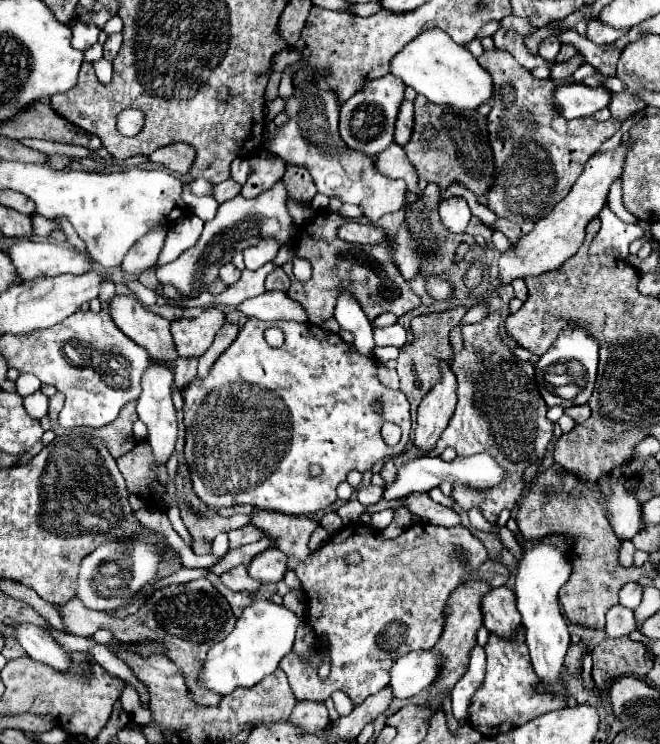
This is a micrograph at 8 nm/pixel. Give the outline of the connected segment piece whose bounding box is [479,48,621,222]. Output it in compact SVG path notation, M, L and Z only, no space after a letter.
M493 48L483 52L479 64L489 70L495 86L493 108L487 116L489 144L495 158L495 182L487 192L487 206L497 216L537 222L569 194L587 160L621 128L621 122L613 118L597 122L593 116L565 120L553 104L553 80L535 78L505 50Z

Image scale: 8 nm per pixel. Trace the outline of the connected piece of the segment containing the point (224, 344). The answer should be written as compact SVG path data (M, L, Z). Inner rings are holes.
M227 322L227 324L217 332L217 336L215 336L213 344L209 346L209 350L199 358L199 372L197 372L197 376L203 378L203 376L209 374L213 362L229 348L229 344L237 338L237 334L239 334L239 324L237 324L237 322Z

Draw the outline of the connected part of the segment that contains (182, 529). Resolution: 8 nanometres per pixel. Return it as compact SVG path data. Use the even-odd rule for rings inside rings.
M170 507L167 510L167 516L176 532L180 535L180 537L189 545L192 545L192 537L187 531L185 525L182 522L180 517L180 510L178 507Z

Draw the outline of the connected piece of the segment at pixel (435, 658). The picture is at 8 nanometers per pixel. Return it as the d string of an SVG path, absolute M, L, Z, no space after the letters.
M433 650L409 652L395 660L389 682L395 698L411 698L429 688L437 680L441 664L443 656Z

